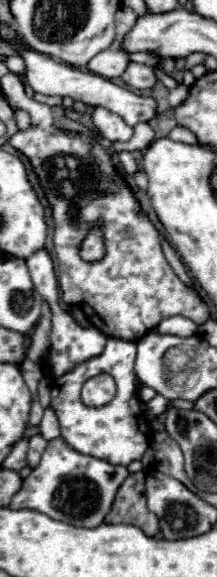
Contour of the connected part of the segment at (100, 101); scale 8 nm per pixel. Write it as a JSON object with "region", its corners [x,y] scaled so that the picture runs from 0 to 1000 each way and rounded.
{"region":[[[83,80],[83,90],[120,107],[120,139],[129,139],[138,153],[157,159],[184,159],[184,163],[212,163],[212,166],[286,166],[286,170],[323,166],[332,173],[369,173],[406,184],[498,187],[507,194],[562,201],[571,211],[599,215],[599,218],[627,218],[636,211],[691,211],[691,208],[728,205],[719,173],[700,166],[618,163],[608,156],[562,153],[562,149],[525,146],[516,139],[498,139],[479,132],[452,132],[415,121],[369,121],[369,118],[341,118],[341,114],[304,114],[304,111],[258,107],[249,101],[212,97],[212,94],[147,90],[147,87],[120,87],[101,80]]]}

